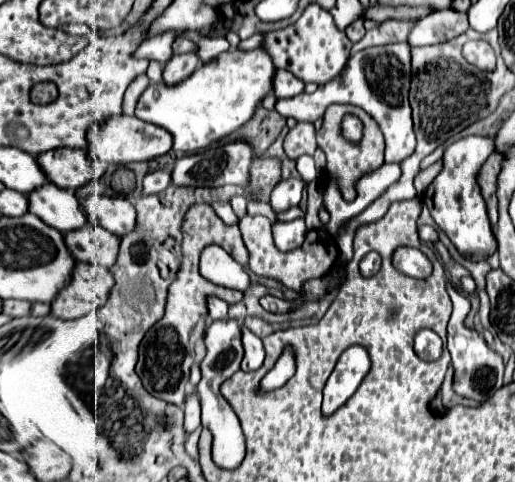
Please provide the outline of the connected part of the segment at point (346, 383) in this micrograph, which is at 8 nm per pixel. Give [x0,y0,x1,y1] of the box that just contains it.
[323,347,369,413]

